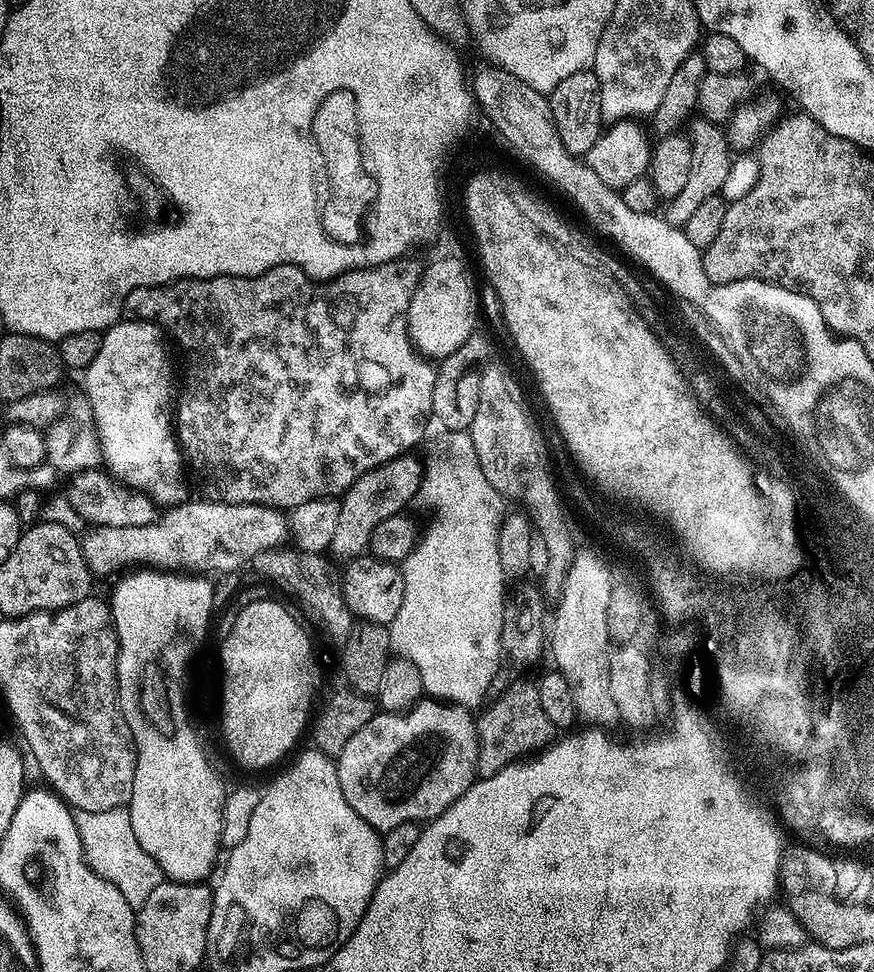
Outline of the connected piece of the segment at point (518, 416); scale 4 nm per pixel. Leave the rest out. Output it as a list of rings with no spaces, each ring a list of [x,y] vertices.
[[[495,366],[485,368],[482,383],[478,385],[478,411],[474,413],[470,435],[474,442],[474,454],[478,454],[478,466],[482,466],[482,474],[486,474],[486,482],[490,482],[490,486],[494,486],[505,501],[521,500],[533,529],[546,540],[549,562],[542,575],[542,588],[548,593],[555,588],[556,591],[563,589],[568,567],[572,565],[574,547],[572,536],[568,533],[568,520],[564,517],[566,504],[554,479],[544,439],[537,421],[528,417],[519,392],[515,378],[506,369]]]

